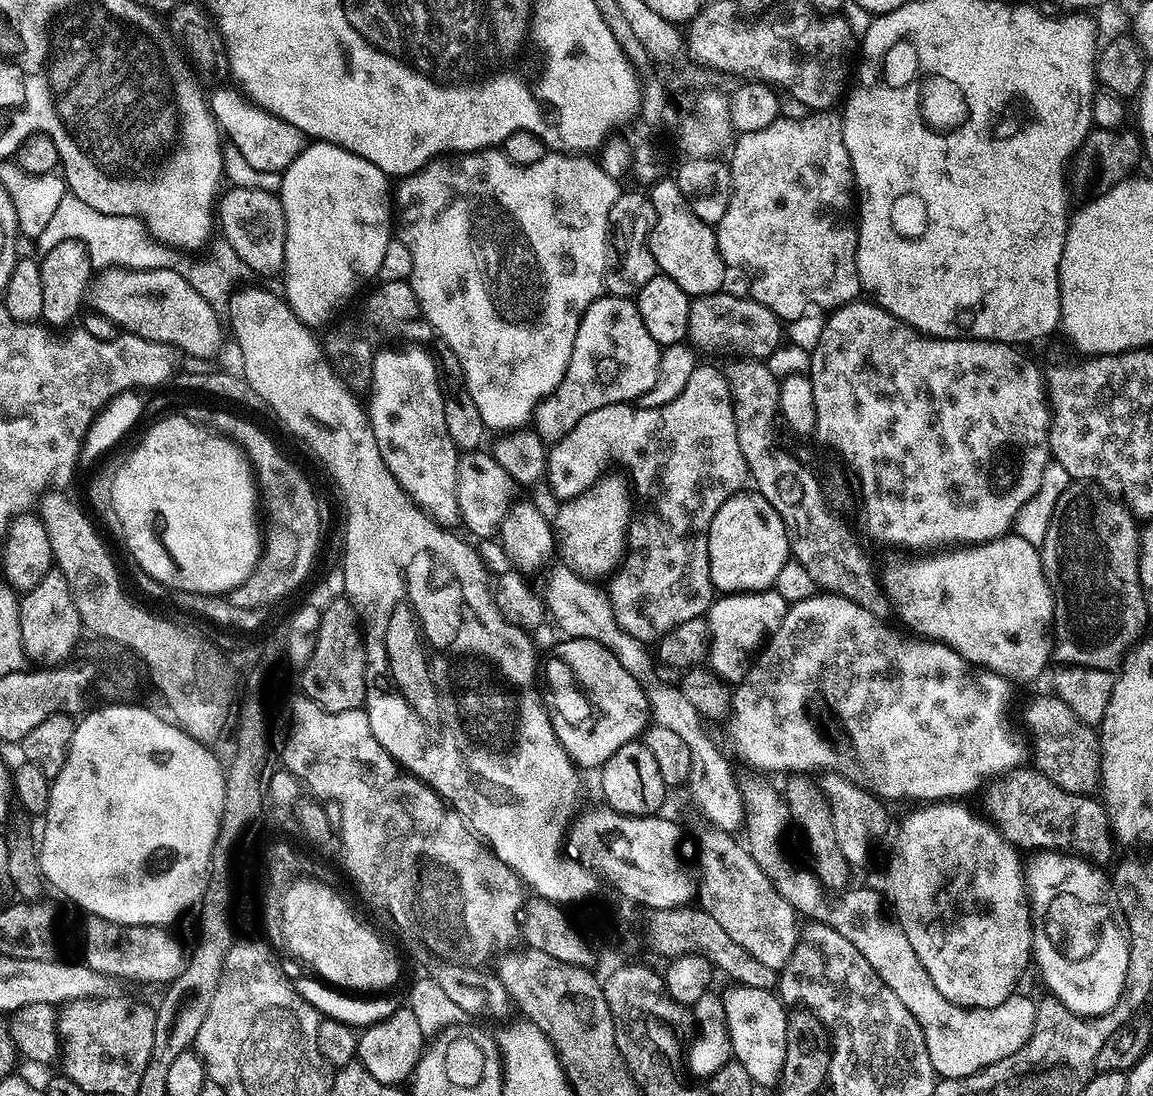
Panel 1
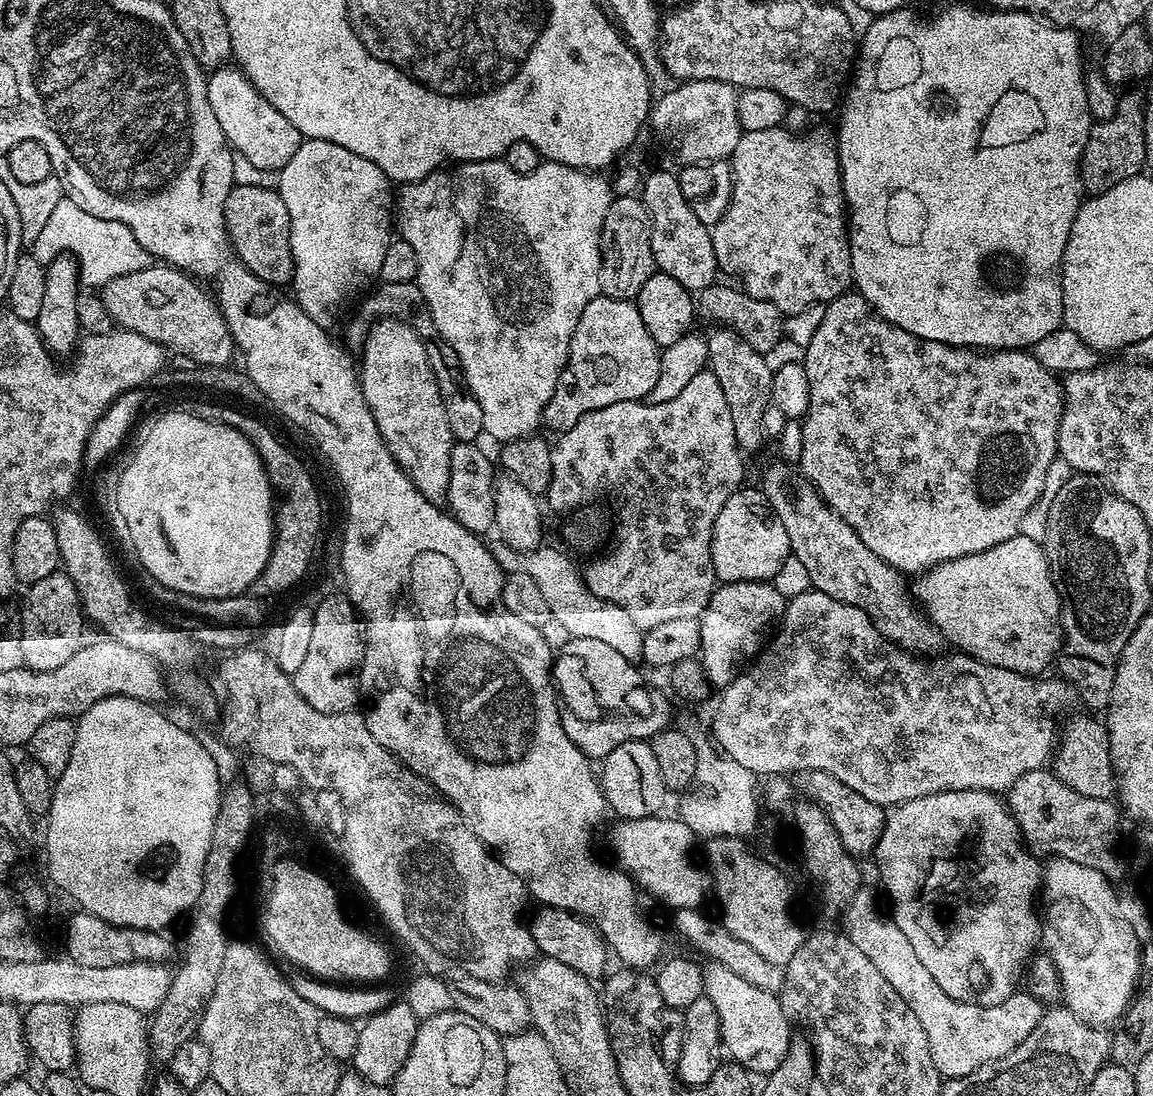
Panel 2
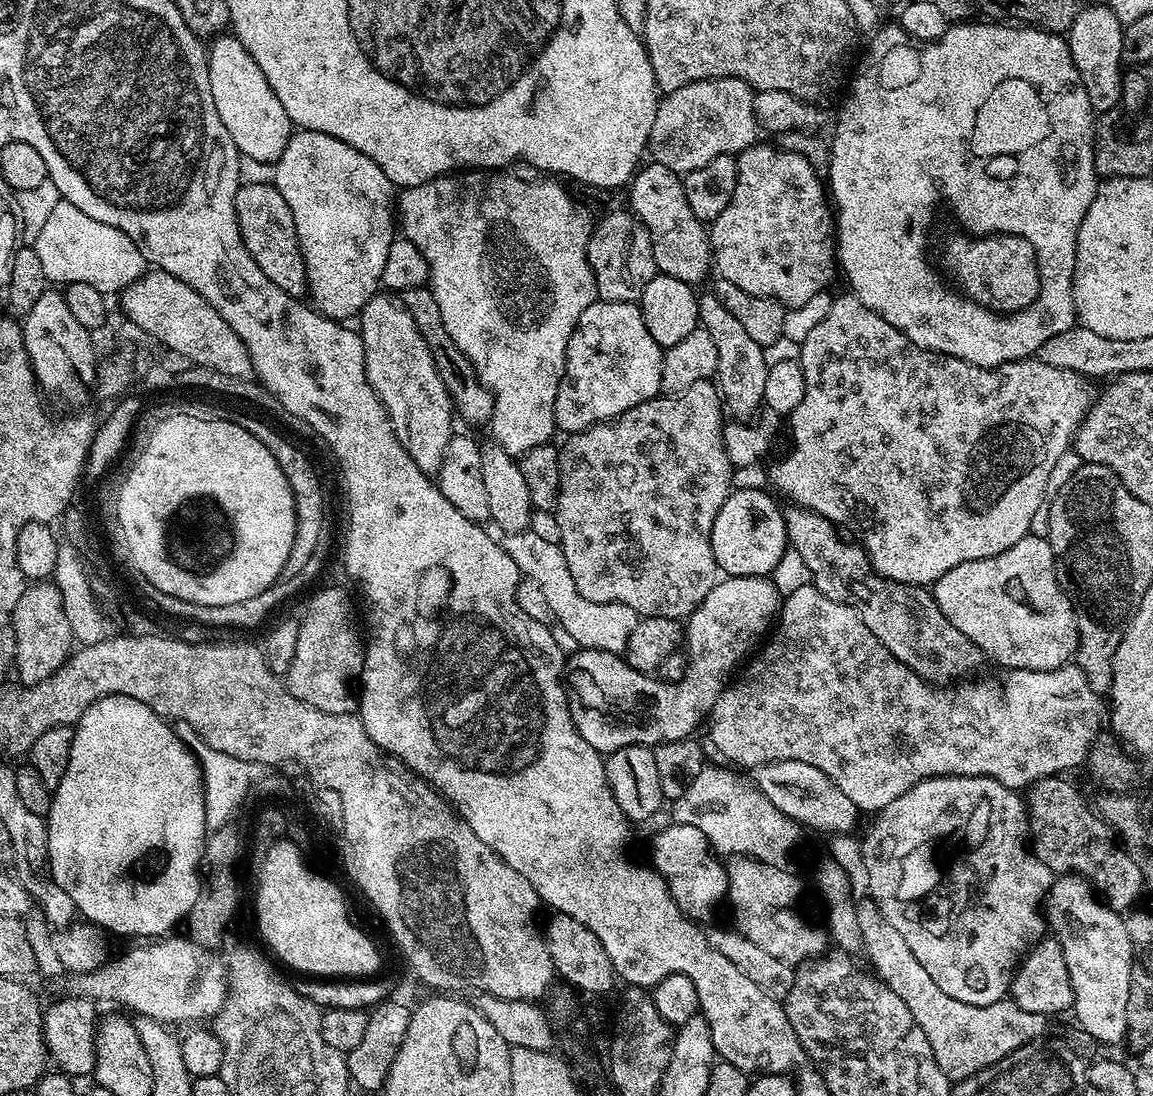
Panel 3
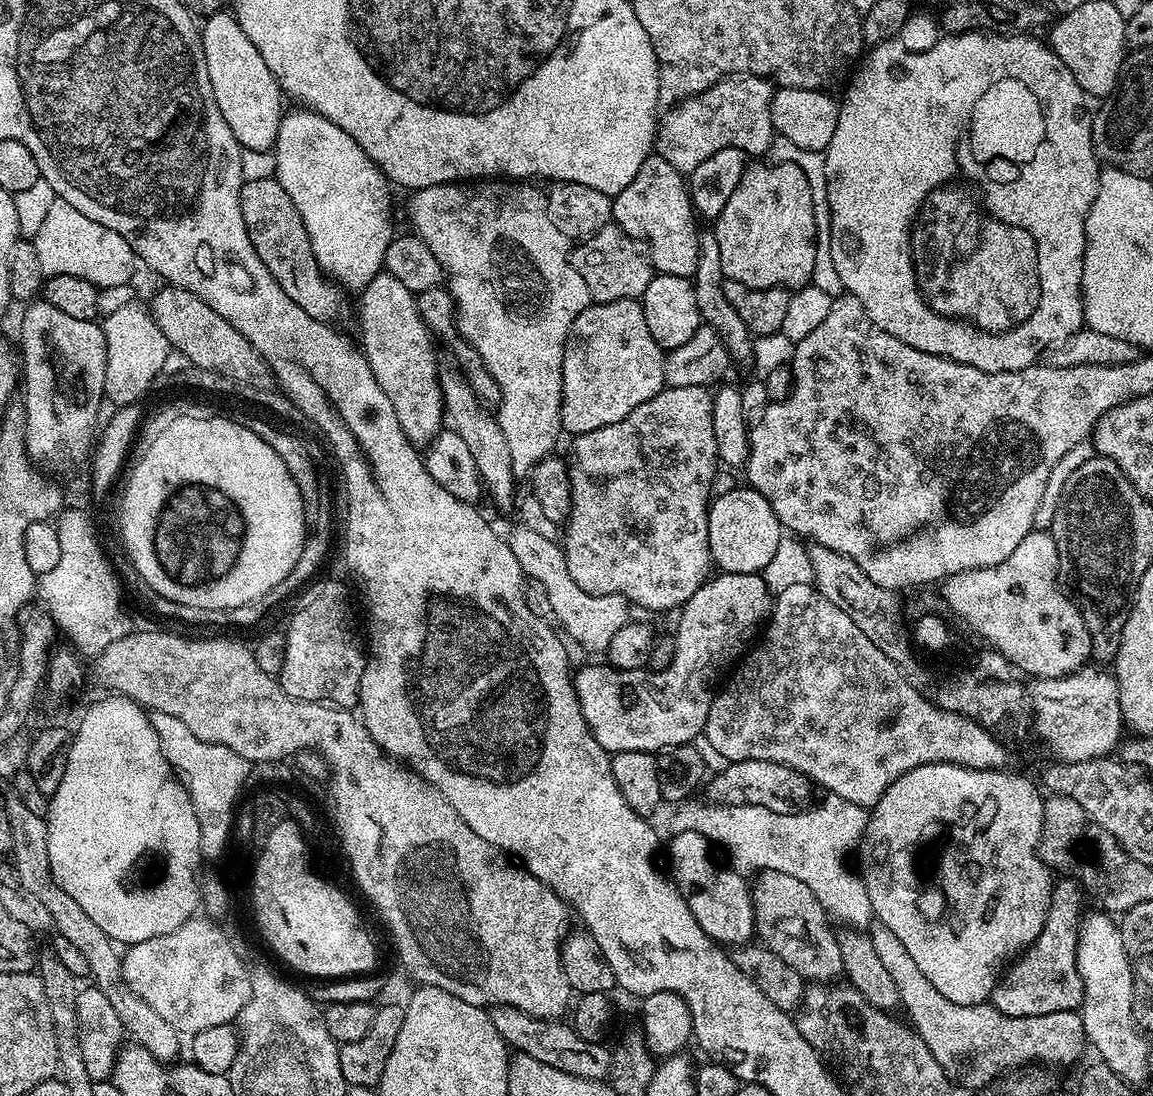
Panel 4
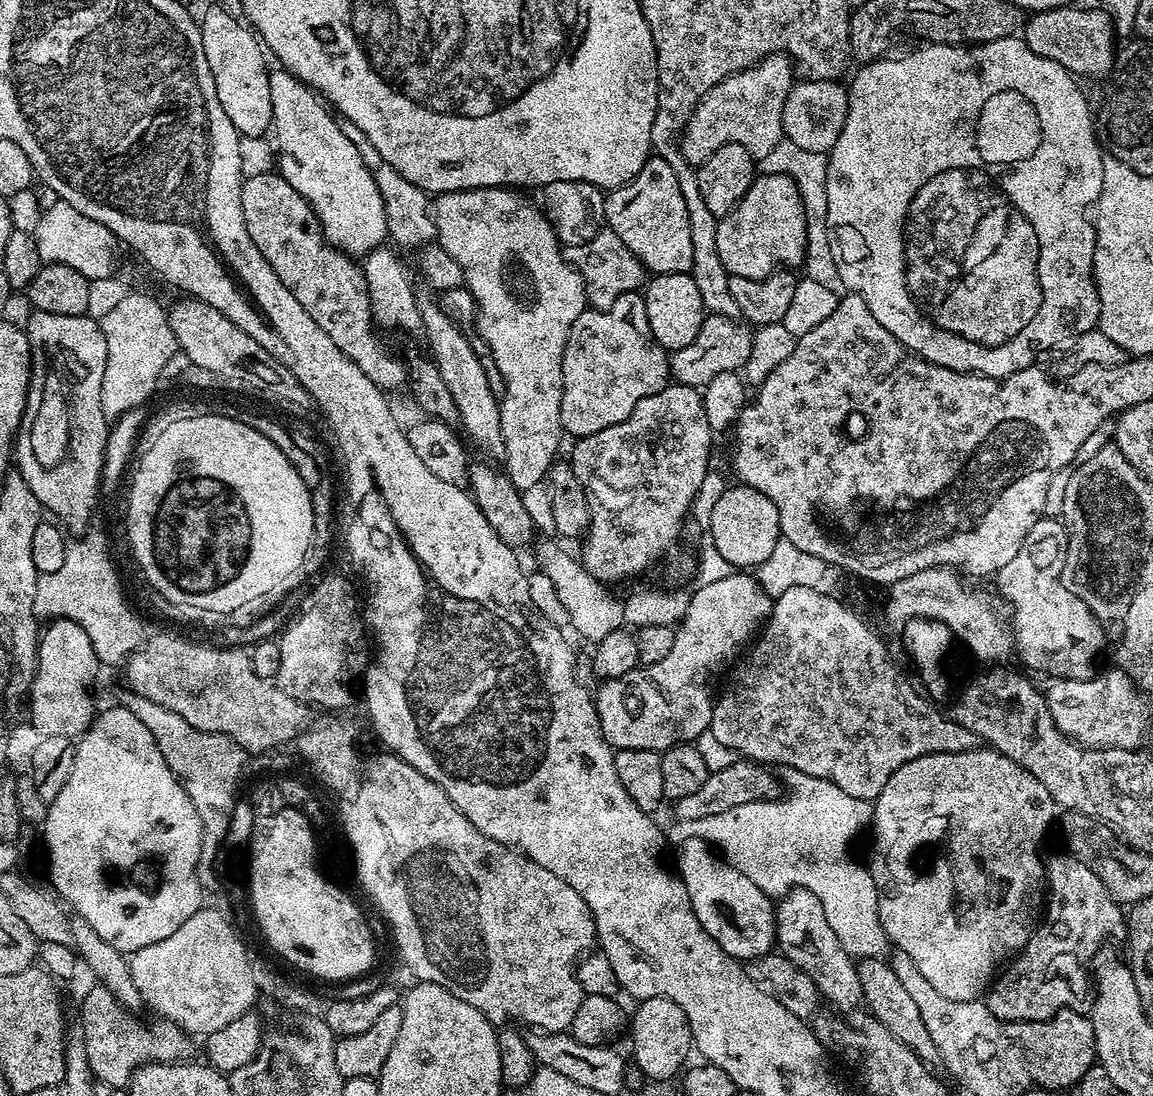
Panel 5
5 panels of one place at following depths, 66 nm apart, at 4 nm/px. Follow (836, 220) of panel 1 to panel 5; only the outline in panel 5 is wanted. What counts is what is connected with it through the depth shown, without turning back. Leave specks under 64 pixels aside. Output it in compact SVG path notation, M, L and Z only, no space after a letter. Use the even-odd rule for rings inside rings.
M783 172L757 175L734 210L719 217L718 255L729 276L761 280L785 268L796 270L804 263L808 223L800 188Z

